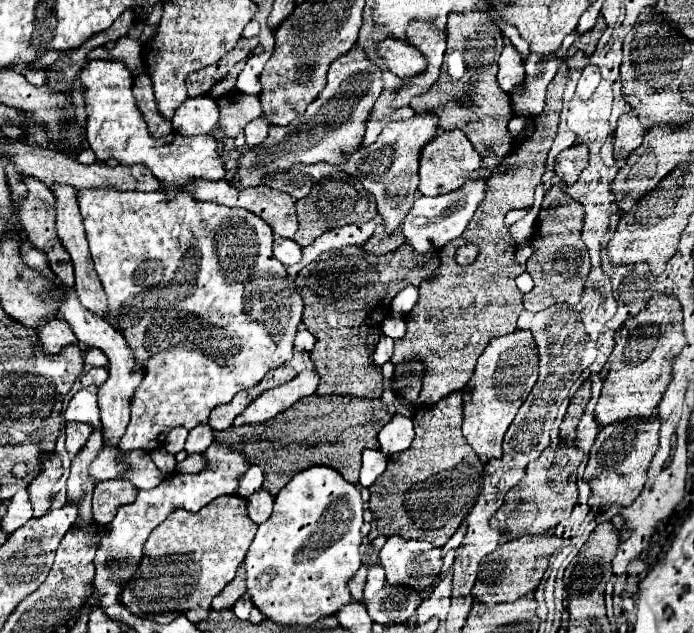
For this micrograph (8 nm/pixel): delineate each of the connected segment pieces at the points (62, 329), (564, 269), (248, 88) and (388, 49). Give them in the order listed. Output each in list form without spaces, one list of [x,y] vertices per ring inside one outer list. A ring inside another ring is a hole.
[[[61,318],[47,320],[47,324],[39,330],[39,340],[47,354],[57,354],[63,346],[78,342],[70,325]]]
[[[553,186],[545,194],[541,204],[537,220],[537,236],[531,238],[531,246],[535,248],[535,252],[527,260],[527,272],[531,274],[535,288],[523,298],[525,310],[539,312],[555,302],[569,302],[569,304],[579,302],[585,278],[591,270],[591,260],[581,240],[581,228],[583,228],[583,206],[571,200],[559,186]],[[553,202],[559,204],[551,210]]]
[[[263,52],[259,56],[251,56],[243,68],[243,72],[237,78],[237,90],[243,94],[253,94],[259,96],[261,94],[261,84],[259,84],[259,74],[267,62],[267,58],[271,56],[271,52]]]
[[[383,40],[379,44],[379,54],[387,68],[399,78],[413,78],[427,70],[425,56],[405,40]]]

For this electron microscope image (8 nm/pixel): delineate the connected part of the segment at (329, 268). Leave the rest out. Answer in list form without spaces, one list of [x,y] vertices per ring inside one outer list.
[[[403,244],[395,252],[381,254],[381,256],[371,256],[361,246],[347,246],[335,252],[321,254],[315,262],[305,266],[297,274],[295,284],[305,302],[303,324],[317,338],[311,350],[311,360],[319,374],[319,386],[315,394],[347,394],[347,396],[357,396],[357,398],[379,398],[381,396],[381,390],[384,390],[384,384],[381,382],[383,376],[381,376],[381,370],[377,370],[377,366],[369,358],[369,352],[365,346],[367,336],[361,336],[361,334],[367,334],[369,326],[373,324],[379,326],[383,322],[385,300],[391,302],[393,296],[399,290],[403,290],[407,284],[419,286],[427,276],[431,276],[437,264],[439,264],[439,258],[435,256],[435,252],[429,252],[427,256],[415,256],[409,244]]]

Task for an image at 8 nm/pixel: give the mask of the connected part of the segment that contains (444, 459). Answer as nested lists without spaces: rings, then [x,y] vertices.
[[[451,392],[437,404],[415,410],[415,440],[411,448],[391,456],[387,470],[369,486],[369,510],[373,512],[369,540],[381,534],[387,538],[399,534],[407,540],[415,538],[443,546],[457,532],[483,482],[483,464],[461,434],[461,414],[461,392]]]

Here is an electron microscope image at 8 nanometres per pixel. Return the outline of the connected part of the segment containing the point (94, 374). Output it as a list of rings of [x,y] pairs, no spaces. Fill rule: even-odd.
[[[93,366],[89,372],[85,372],[85,374],[81,376],[81,384],[83,384],[83,386],[91,386],[91,384],[101,386],[103,380],[107,380],[107,378],[107,368],[97,368],[97,366]]]

